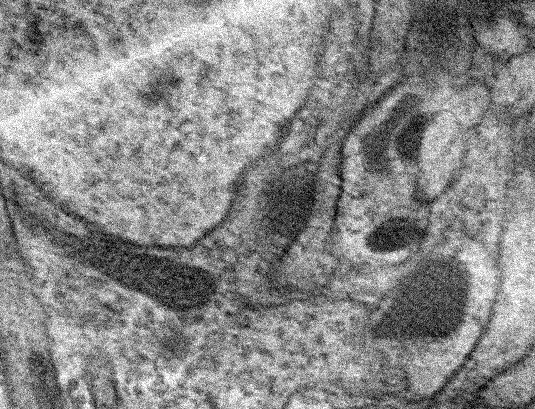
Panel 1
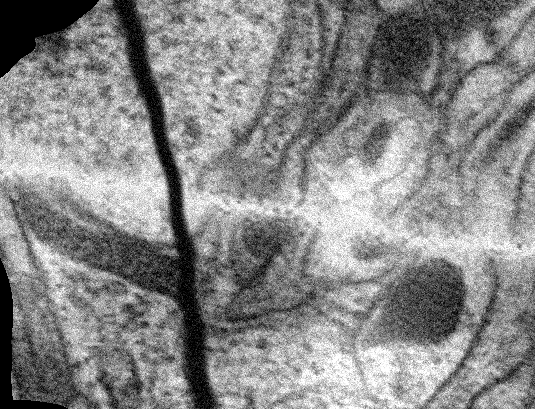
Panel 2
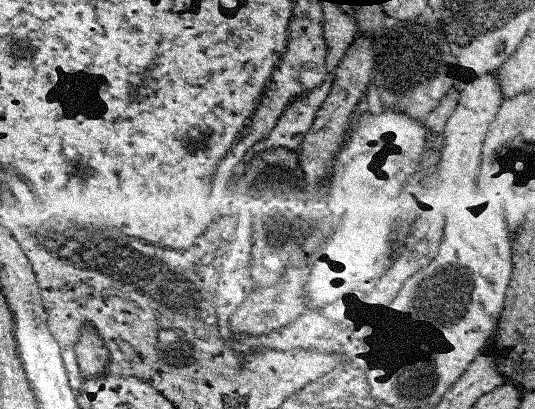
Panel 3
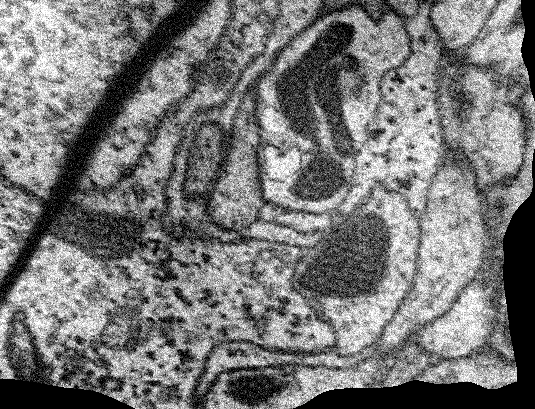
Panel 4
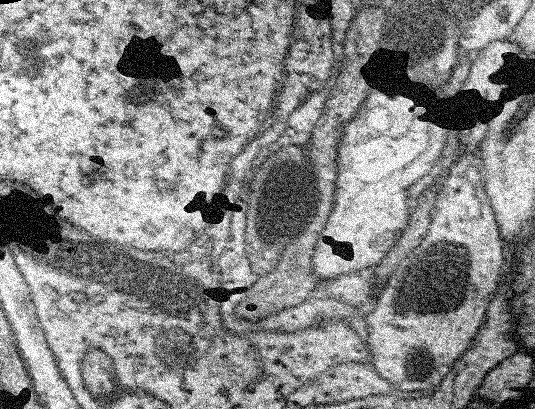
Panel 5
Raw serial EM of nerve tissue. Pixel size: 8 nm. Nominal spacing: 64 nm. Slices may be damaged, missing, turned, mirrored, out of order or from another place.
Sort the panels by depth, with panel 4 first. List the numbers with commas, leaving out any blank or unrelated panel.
4, 1, 2, 5, 3

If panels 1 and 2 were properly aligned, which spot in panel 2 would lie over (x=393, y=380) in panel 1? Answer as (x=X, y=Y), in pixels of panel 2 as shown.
(x=386, y=388)

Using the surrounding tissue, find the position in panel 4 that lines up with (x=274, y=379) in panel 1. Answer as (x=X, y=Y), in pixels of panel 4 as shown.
(x=196, y=328)

